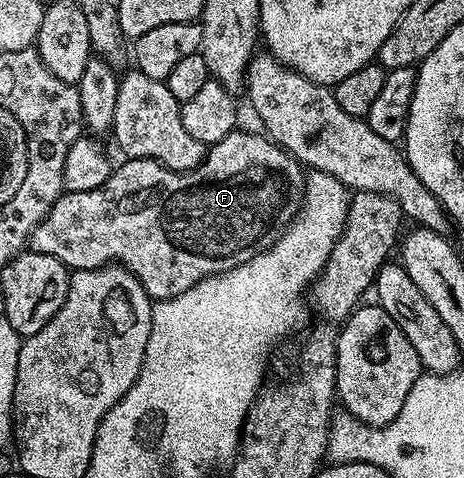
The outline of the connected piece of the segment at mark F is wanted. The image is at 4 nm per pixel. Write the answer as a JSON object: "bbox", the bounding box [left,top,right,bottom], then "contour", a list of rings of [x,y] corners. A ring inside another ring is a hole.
{"bbox":[28,132,307,302],"contour":[[[241,132],[228,133],[223,139],[219,139],[219,143],[208,146],[205,160],[201,162],[199,167],[195,167],[191,171],[183,171],[182,173],[171,171],[157,161],[148,161],[147,159],[135,157],[122,160],[122,165],[118,169],[116,166],[110,172],[107,183],[103,183],[103,187],[95,187],[95,191],[62,192],[61,198],[53,204],[51,211],[47,211],[47,215],[35,227],[35,231],[29,237],[28,248],[34,253],[51,255],[55,259],[59,259],[70,271],[102,269],[104,265],[116,263],[121,268],[128,269],[129,272],[134,273],[140,279],[141,286],[145,288],[145,294],[154,302],[166,301],[172,297],[183,295],[183,291],[195,287],[195,283],[199,283],[204,277],[210,277],[223,271],[231,271],[235,267],[247,263],[255,255],[259,255],[264,251],[264,249],[272,248],[278,238],[292,224],[294,217],[297,216],[297,210],[300,209],[301,203],[305,199],[307,173],[297,158],[292,157],[286,149],[282,149],[276,141],[268,136],[262,135],[260,132],[257,132],[258,134]]]}

